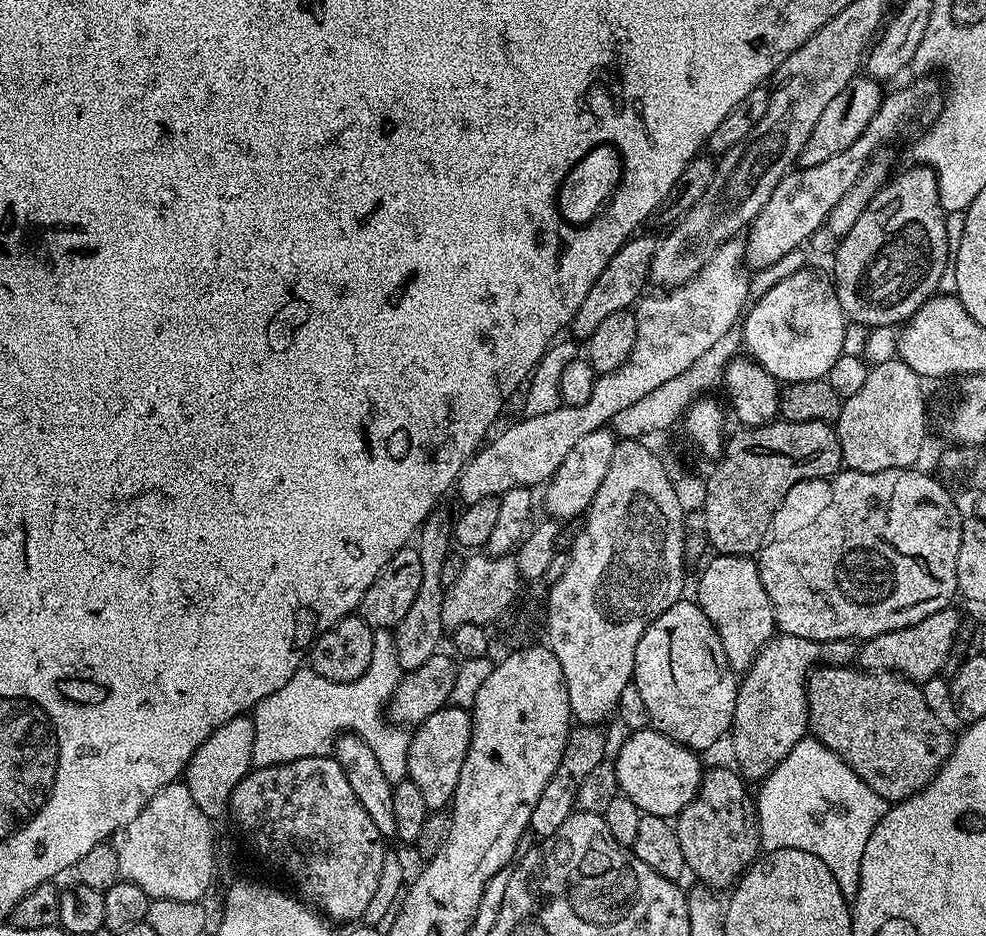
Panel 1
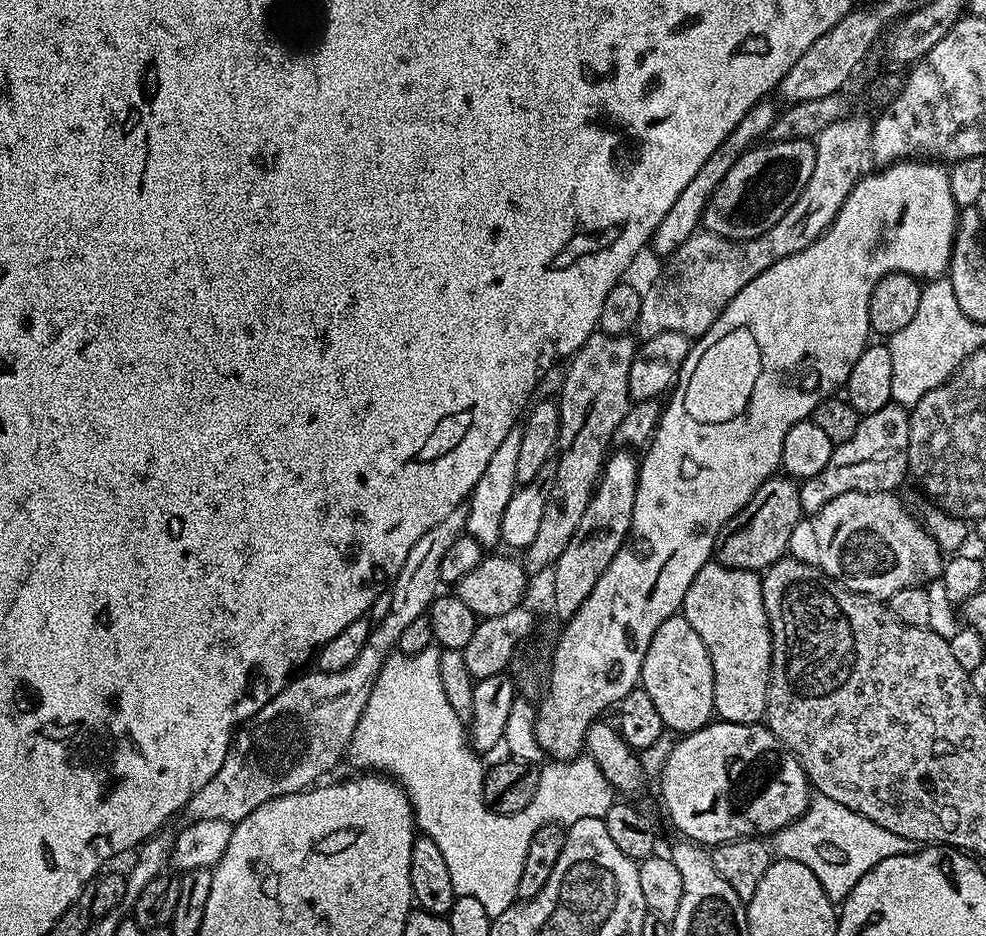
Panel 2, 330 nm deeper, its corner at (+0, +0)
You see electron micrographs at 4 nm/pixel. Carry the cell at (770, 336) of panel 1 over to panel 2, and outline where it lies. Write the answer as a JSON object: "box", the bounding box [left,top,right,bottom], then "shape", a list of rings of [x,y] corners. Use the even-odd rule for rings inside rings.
{"box":[536,158,958,760],"shape":[[[913,158],[898,160],[895,164],[872,170],[876,172],[870,173],[871,171],[869,171],[867,174],[861,175],[860,180],[850,190],[846,202],[838,210],[831,228],[819,240],[806,246],[806,250],[802,250],[798,254],[790,254],[786,258],[774,262],[774,266],[762,270],[762,274],[758,274],[758,278],[754,278],[754,282],[742,286],[742,290],[738,290],[738,294],[728,303],[726,310],[722,310],[722,314],[712,323],[710,330],[706,330],[703,336],[693,343],[686,362],[680,368],[680,374],[676,377],[675,385],[671,389],[672,401],[663,405],[660,422],[643,453],[645,456],[642,456],[640,460],[640,477],[636,483],[636,497],[634,498],[634,518],[628,536],[618,550],[618,554],[614,554],[614,562],[610,566],[606,566],[602,578],[598,578],[594,590],[590,590],[590,598],[586,598],[586,602],[582,602],[579,610],[563,625],[564,628],[556,641],[556,653],[552,659],[552,673],[548,679],[548,690],[539,701],[536,710],[536,733],[545,757],[552,760],[573,760],[576,756],[581,755],[585,751],[587,731],[590,730],[592,724],[604,716],[603,712],[607,708],[615,709],[620,700],[626,698],[626,694],[630,694],[630,690],[638,687],[642,674],[642,662],[646,658],[646,650],[650,650],[650,638],[654,638],[654,630],[658,630],[658,626],[662,626],[662,622],[666,622],[666,618],[677,615],[683,609],[686,590],[690,590],[690,582],[694,582],[698,570],[702,570],[702,566],[706,566],[713,559],[716,539],[722,526],[726,526],[726,522],[730,522],[730,518],[734,518],[734,514],[738,514],[738,510],[742,510],[742,506],[746,506],[746,502],[750,502],[750,498],[754,498],[754,494],[758,490],[758,486],[762,486],[762,482],[777,475],[782,458],[782,442],[786,438],[787,431],[790,430],[790,426],[809,419],[812,411],[822,401],[829,399],[835,393],[832,392],[835,388],[843,389],[844,384],[850,378],[850,370],[854,370],[854,362],[858,362],[858,354],[862,354],[862,350],[867,348],[870,343],[870,333],[872,332],[870,298],[876,283],[891,272],[904,272],[921,282],[943,277],[947,273],[948,264],[952,260],[952,243],[956,240],[958,207],[956,208],[956,196],[952,193],[952,180],[944,168],[947,167],[940,162],[925,162],[923,159]]]}

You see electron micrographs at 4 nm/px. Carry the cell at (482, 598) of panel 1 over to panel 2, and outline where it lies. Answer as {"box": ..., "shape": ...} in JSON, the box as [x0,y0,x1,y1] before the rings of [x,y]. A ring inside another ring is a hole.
{"box":[526,330,638,569],"shape":[[[597,330],[567,361],[568,373],[560,388],[561,396],[558,396],[560,435],[565,448],[560,460],[558,456],[555,461],[556,481],[548,490],[538,534],[526,550],[529,569],[547,569],[555,565],[562,550],[570,546],[570,538],[574,538],[582,514],[586,514],[586,506],[596,491],[596,481],[600,479],[605,459],[613,447],[616,427],[622,418],[626,418],[630,407],[630,362],[634,362],[638,347],[637,341],[632,339],[631,335],[615,336]]]}

